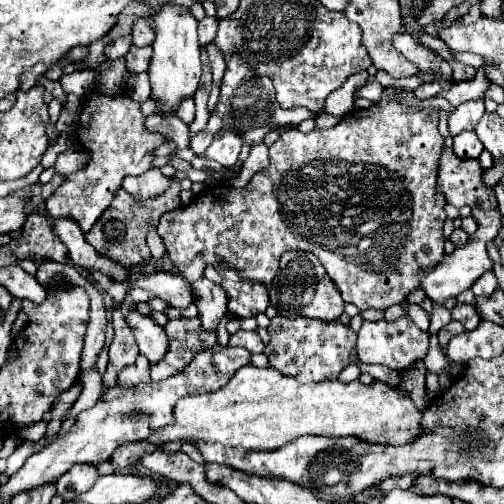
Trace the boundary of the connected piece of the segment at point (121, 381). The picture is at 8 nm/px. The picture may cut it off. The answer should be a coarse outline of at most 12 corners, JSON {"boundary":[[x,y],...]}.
{"boundary":[[144,355],[118,373],[118,385],[150,383],[150,361]]}

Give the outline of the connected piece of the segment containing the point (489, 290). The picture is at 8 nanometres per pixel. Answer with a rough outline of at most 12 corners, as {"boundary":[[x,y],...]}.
{"boundary":[[492,271],[484,273],[472,287],[476,297],[488,297],[496,291]]}

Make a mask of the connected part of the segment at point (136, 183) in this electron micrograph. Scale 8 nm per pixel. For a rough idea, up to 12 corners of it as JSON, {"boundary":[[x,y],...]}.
{"boundary":[[158,167],[124,177],[122,187],[136,199],[156,197],[170,179]]}

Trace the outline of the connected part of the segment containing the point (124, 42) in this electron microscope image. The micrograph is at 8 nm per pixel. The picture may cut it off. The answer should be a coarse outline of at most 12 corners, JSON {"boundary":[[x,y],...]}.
{"boundary":[[130,35],[106,45],[106,59],[120,59],[132,45]]}

